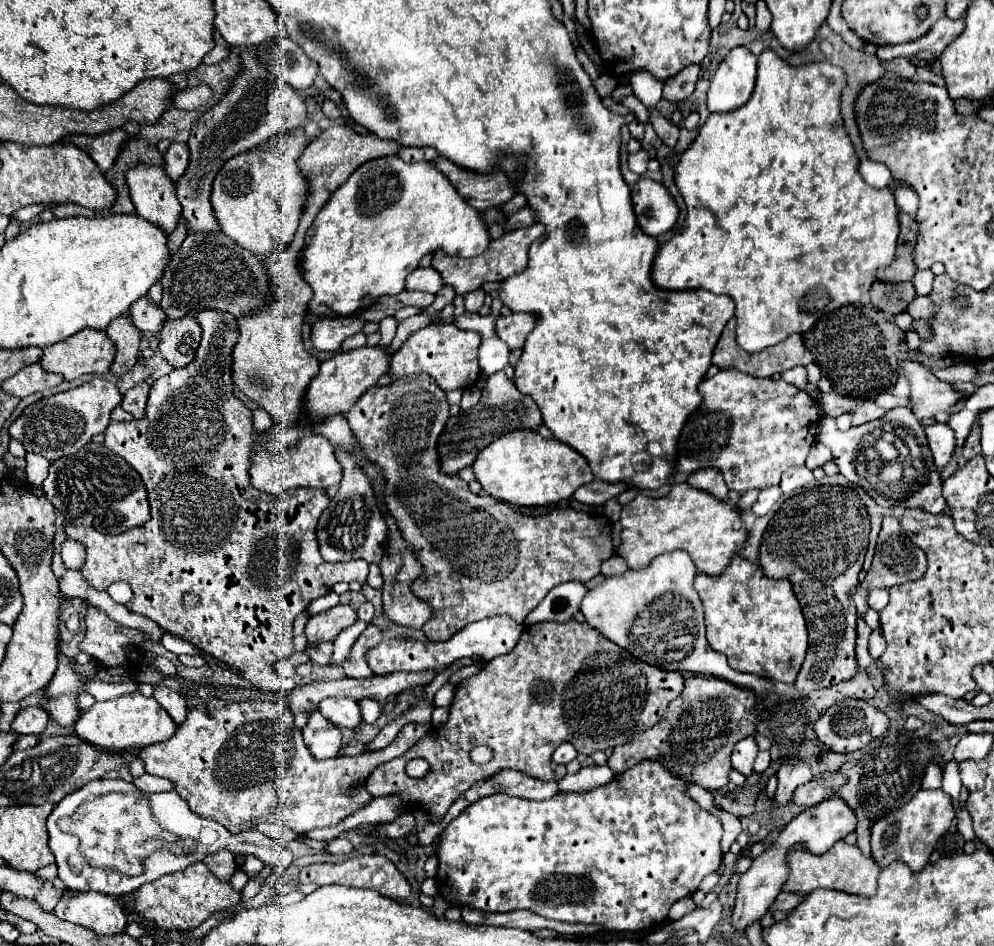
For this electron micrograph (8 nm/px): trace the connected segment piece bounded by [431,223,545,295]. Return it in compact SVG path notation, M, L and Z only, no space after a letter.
M533 223L529 227L523 227L523 229L517 229L517 231L511 231L499 239L491 239L489 247L477 255L477 257L471 257L471 259L463 259L463 257L451 257L447 255L445 251L435 251L433 253L433 261L431 261L431 267L437 269L443 277L443 283L453 287L457 295L467 295L475 289L479 289L483 283L491 283L491 281L503 281L507 279L509 275L517 275L521 273L525 267L527 267L527 251L529 251L529 245L539 239L541 235L545 233L545 227L541 223Z

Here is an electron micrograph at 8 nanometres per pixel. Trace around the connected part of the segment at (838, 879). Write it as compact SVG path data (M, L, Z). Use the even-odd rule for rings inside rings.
M839 841L837 845L833 845L833 849L829 849L823 855L813 855L809 851L797 849L789 855L789 867L791 867L791 875L783 885L783 891L811 893L817 887L825 887L851 895L863 895L863 897L869 897L877 891L877 875L881 871L881 867L873 861L873 857L863 855L859 847L847 845L845 841Z

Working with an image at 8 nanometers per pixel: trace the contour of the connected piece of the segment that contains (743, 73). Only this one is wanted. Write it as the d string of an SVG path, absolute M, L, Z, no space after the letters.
M735 47L715 71L707 93L711 113L731 113L743 107L755 87L757 57L747 47Z

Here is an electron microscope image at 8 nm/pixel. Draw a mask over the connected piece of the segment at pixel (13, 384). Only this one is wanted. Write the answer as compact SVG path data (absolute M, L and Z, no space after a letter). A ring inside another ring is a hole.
M33 363L29 367L21 369L19 373L15 373L13 377L5 379L3 385L1 385L1 389L5 393L9 393L9 395L15 395L15 397L23 399L23 397L27 397L31 393L37 393L37 391L45 391L49 387L55 387L61 381L63 381L61 375L55 375L55 373L49 375L49 373L45 373L41 369L39 363Z

